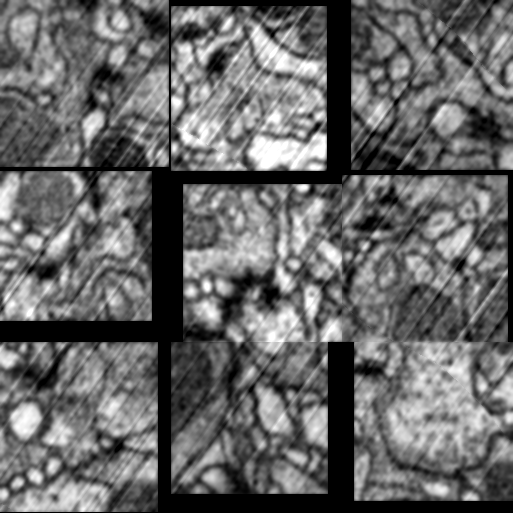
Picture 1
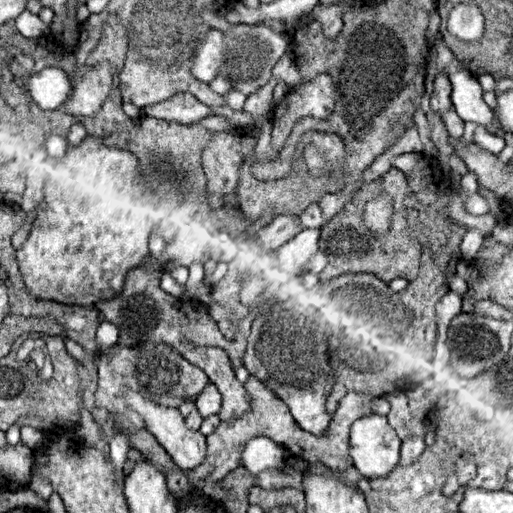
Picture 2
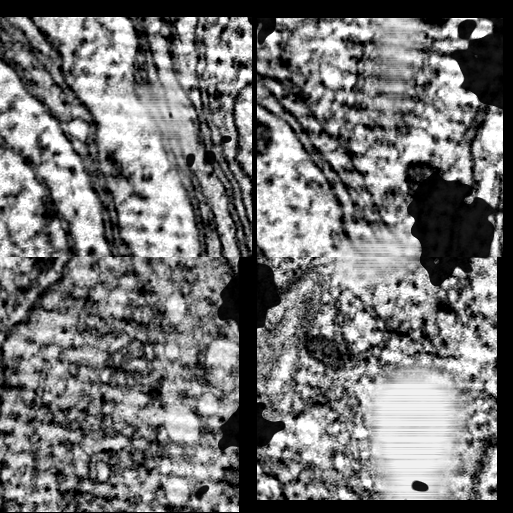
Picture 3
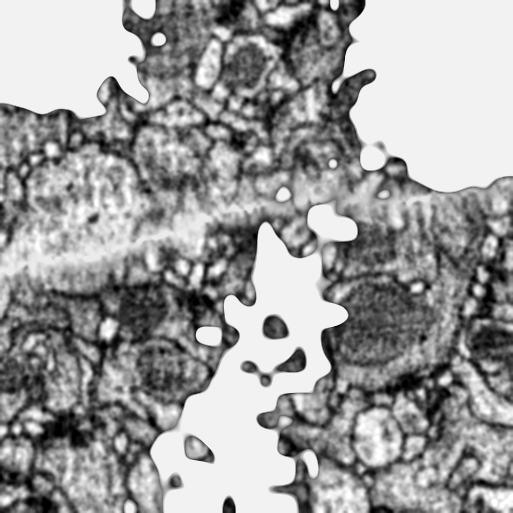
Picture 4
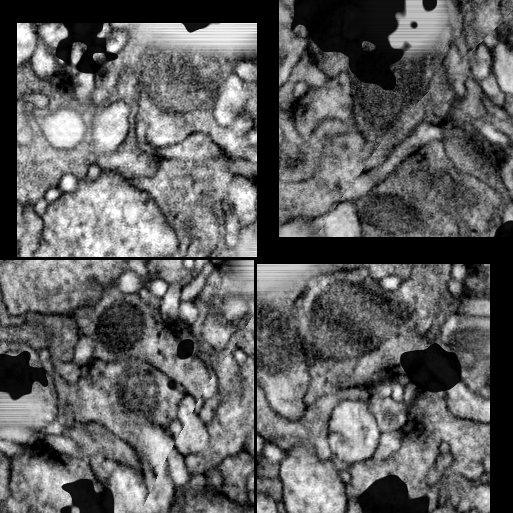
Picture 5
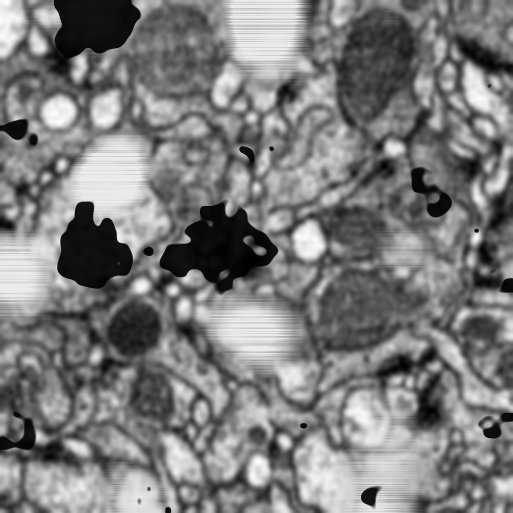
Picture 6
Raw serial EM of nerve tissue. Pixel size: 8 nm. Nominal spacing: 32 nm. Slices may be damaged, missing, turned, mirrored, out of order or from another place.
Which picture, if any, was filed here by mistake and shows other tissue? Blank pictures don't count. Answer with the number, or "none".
3

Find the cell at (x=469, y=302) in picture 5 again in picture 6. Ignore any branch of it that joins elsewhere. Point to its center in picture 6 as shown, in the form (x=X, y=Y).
(x=487, y=296)

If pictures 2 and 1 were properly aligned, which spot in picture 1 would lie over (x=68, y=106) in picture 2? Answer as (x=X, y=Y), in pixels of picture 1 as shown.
(x=45, y=438)

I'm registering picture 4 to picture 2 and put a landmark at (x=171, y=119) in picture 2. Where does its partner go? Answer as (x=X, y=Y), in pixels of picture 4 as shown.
(x=168, y=126)

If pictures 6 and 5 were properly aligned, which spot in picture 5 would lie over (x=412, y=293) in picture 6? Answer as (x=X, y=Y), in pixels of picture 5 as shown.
(x=400, y=305)

